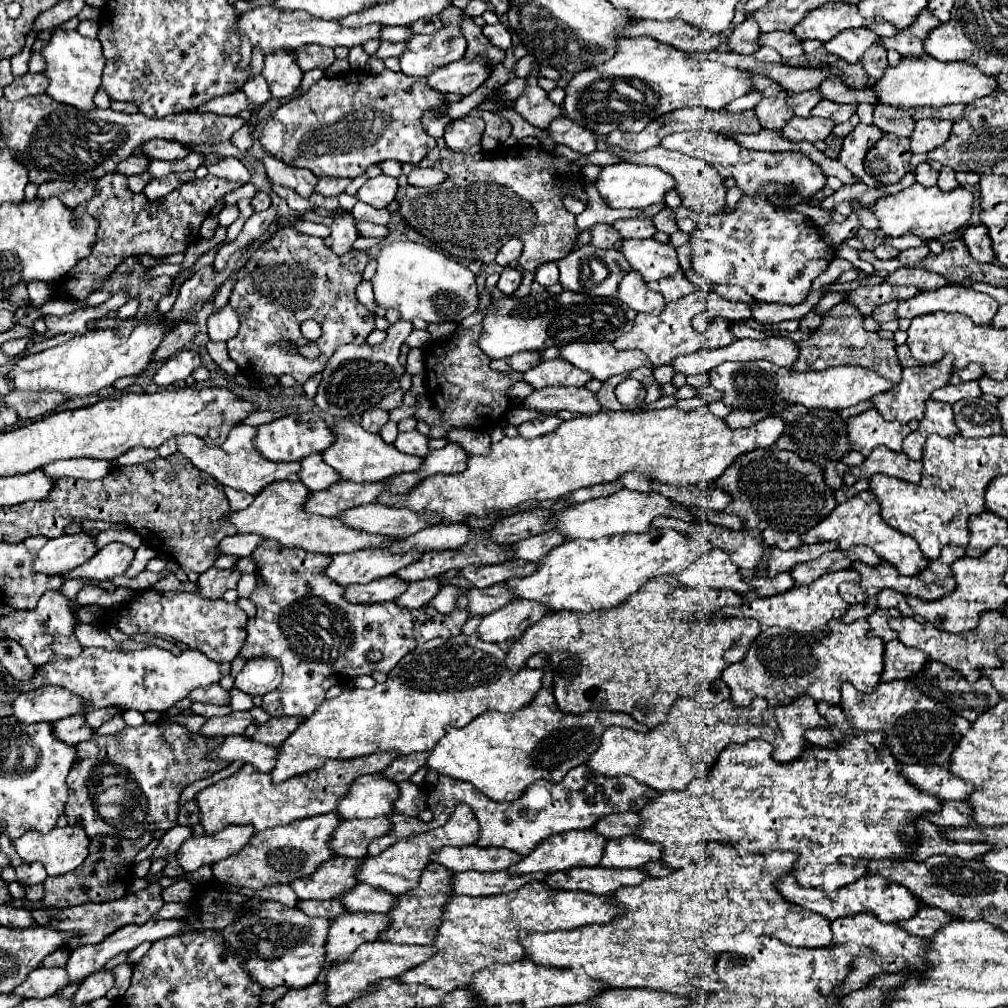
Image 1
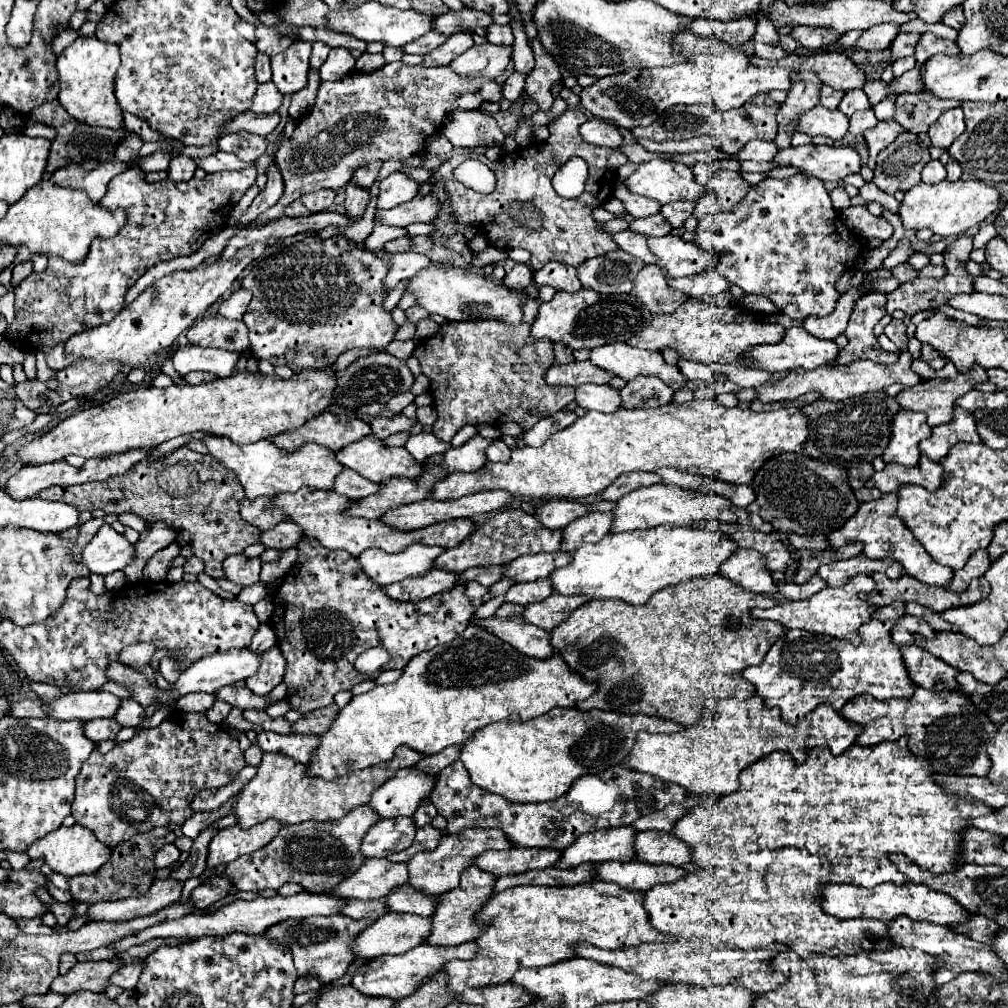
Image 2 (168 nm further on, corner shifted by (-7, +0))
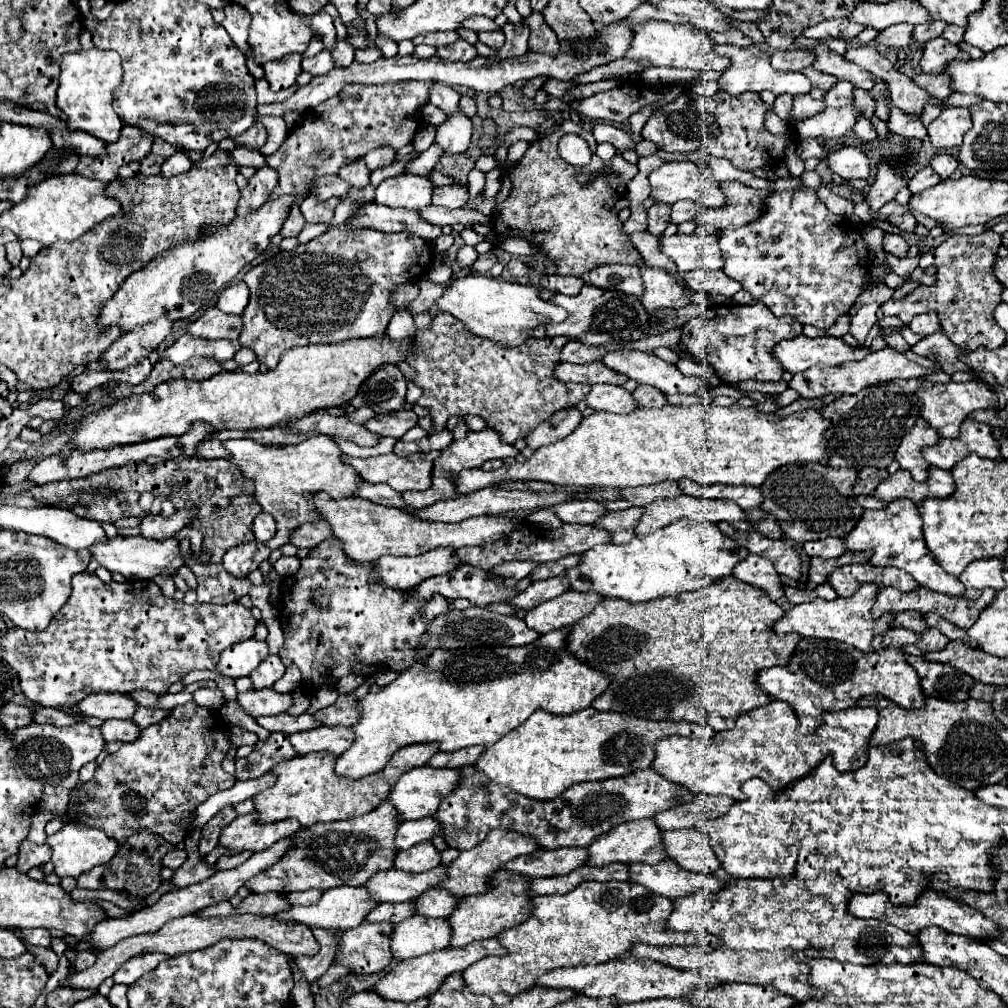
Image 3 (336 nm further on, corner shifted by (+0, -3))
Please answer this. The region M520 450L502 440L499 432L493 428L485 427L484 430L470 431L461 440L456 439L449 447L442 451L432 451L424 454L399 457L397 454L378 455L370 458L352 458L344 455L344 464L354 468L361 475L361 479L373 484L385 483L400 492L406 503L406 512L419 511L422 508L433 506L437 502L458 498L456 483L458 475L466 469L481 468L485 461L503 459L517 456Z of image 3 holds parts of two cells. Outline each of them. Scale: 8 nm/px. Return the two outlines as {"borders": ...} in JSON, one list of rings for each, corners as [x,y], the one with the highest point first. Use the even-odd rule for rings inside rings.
{"borders":[[[[485,427],[484,430],[480,431],[470,431],[461,440],[456,439],[449,444],[449,447],[445,450],[440,451],[440,455],[436,458],[434,462],[433,472],[432,472],[432,483],[429,489],[425,491],[408,491],[401,493],[402,499],[406,503],[406,512],[412,513],[412,510],[419,511],[422,508],[428,508],[433,506],[437,502],[442,502],[443,500],[449,500],[453,498],[458,498],[460,495],[457,491],[456,483],[458,475],[466,469],[481,468],[485,461],[491,461],[494,459],[503,459],[517,456],[520,450],[511,444],[506,444],[502,440],[502,436],[499,432],[496,432],[493,428]]],[[[440,451],[399,457],[397,454],[370,458],[352,458],[344,455],[344,464],[354,468],[361,479],[373,484],[385,483],[396,492],[425,491],[432,483],[434,462]]]]}

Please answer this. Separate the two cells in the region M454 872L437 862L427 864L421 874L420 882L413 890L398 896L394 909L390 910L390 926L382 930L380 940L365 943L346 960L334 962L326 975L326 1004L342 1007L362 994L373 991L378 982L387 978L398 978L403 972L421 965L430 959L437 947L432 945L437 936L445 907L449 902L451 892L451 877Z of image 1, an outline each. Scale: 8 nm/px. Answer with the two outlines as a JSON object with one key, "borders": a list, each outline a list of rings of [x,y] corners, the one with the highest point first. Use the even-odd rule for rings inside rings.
{"borders":[[[[437,862],[427,864],[421,874],[420,882],[413,890],[398,896],[394,909],[390,910],[390,926],[382,930],[380,941],[395,944],[429,945],[434,942],[439,926],[442,925],[442,918],[445,907],[449,902],[451,892],[451,877],[454,872]]],[[[380,940],[365,943],[350,957],[346,957],[346,960],[334,962],[329,967],[329,973],[326,975],[325,1002],[333,1007],[346,1006],[362,994],[373,991],[378,982],[387,978],[398,978],[403,972],[410,971],[430,959],[435,952],[437,947],[432,944],[395,944]]]]}

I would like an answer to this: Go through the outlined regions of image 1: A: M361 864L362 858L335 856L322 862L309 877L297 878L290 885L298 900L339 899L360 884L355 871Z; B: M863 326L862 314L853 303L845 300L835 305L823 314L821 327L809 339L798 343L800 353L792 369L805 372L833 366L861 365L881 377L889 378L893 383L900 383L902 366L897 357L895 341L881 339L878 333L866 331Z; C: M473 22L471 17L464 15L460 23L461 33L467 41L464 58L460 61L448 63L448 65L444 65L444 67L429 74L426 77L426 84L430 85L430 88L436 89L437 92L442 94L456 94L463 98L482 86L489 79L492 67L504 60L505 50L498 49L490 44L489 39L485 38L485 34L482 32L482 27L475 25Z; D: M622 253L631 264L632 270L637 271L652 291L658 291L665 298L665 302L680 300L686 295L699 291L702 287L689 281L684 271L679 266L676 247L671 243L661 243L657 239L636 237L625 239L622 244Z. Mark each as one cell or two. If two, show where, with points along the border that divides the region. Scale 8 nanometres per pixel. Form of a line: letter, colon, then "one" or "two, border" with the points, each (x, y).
A: one
B: one
C: two, border (464, 58), (482, 55), (492, 66)
D: two, border (681, 270), (652, 280), (648, 284)

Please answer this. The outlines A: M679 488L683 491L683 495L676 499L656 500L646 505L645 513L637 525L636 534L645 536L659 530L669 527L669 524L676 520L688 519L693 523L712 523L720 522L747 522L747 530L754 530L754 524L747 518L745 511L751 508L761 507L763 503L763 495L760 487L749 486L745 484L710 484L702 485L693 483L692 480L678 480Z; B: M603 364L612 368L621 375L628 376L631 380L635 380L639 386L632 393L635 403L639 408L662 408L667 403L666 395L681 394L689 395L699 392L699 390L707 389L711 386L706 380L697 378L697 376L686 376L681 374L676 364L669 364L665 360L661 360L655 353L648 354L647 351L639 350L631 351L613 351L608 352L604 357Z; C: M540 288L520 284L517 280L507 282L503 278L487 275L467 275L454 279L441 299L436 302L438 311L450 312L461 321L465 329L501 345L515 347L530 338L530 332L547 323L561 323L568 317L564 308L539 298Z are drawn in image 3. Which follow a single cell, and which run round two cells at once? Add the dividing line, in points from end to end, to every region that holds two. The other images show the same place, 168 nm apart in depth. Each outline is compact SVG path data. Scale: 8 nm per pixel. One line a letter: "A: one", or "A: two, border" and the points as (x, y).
A: two, border (683, 494), (703, 499), (730, 499), (744, 511)
B: two, border (639, 385), (652, 385), (665, 395)
C: one

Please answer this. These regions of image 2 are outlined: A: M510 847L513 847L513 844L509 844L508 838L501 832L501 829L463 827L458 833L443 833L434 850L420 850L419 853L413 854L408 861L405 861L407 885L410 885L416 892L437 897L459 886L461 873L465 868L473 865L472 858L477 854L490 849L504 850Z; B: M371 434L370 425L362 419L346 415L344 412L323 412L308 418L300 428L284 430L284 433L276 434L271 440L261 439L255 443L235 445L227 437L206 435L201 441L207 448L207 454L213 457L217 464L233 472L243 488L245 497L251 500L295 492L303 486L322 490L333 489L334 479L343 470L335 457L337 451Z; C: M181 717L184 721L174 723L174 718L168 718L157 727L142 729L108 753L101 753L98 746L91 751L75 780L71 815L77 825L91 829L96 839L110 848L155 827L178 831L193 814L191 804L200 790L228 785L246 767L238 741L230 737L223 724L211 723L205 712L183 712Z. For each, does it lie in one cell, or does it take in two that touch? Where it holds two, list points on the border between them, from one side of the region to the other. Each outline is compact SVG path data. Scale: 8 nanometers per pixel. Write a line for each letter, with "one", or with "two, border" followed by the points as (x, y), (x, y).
A: one
B: two, border (271, 440), (277, 448), (283, 451), (294, 451), (304, 444), (317, 443), (335, 453)
C: one

